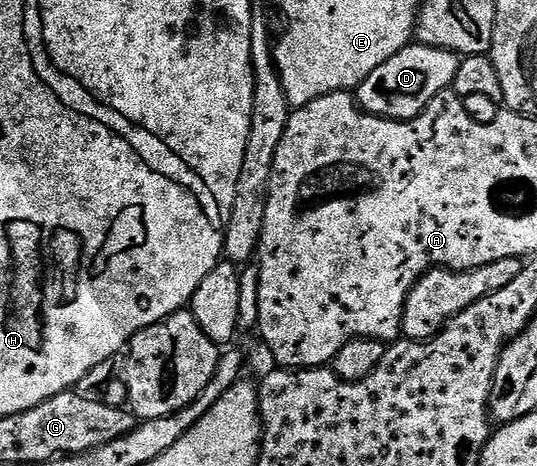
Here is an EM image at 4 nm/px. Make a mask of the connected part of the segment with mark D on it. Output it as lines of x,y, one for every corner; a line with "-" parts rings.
410,44
404,46
391,60
387,60
363,84
358,86
355,97
362,110
380,118
390,118
396,122
406,122
419,116
444,90
450,89
455,80
455,72
459,72
461,58
452,50
444,50
438,46

